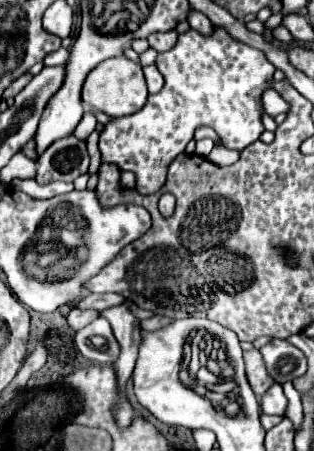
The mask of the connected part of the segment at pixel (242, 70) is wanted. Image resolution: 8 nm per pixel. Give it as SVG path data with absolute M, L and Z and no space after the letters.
M214 26L214 32L210 36L202 36L192 28L184 34L178 34L176 46L168 52L160 52L156 66L166 80L162 92L148 96L148 102L140 112L112 118L104 126L98 144L102 152L102 162L114 162L120 166L120 170L130 170L136 174L136 190L140 194L154 194L164 186L170 162L184 152L186 144L194 138L194 130L198 126L214 128L224 140L224 146L232 150L242 150L248 144L256 142L264 132L262 94L272 88L270 84L274 82L276 72L276 68L266 60L264 52L254 50L252 46L232 38L222 26Z

